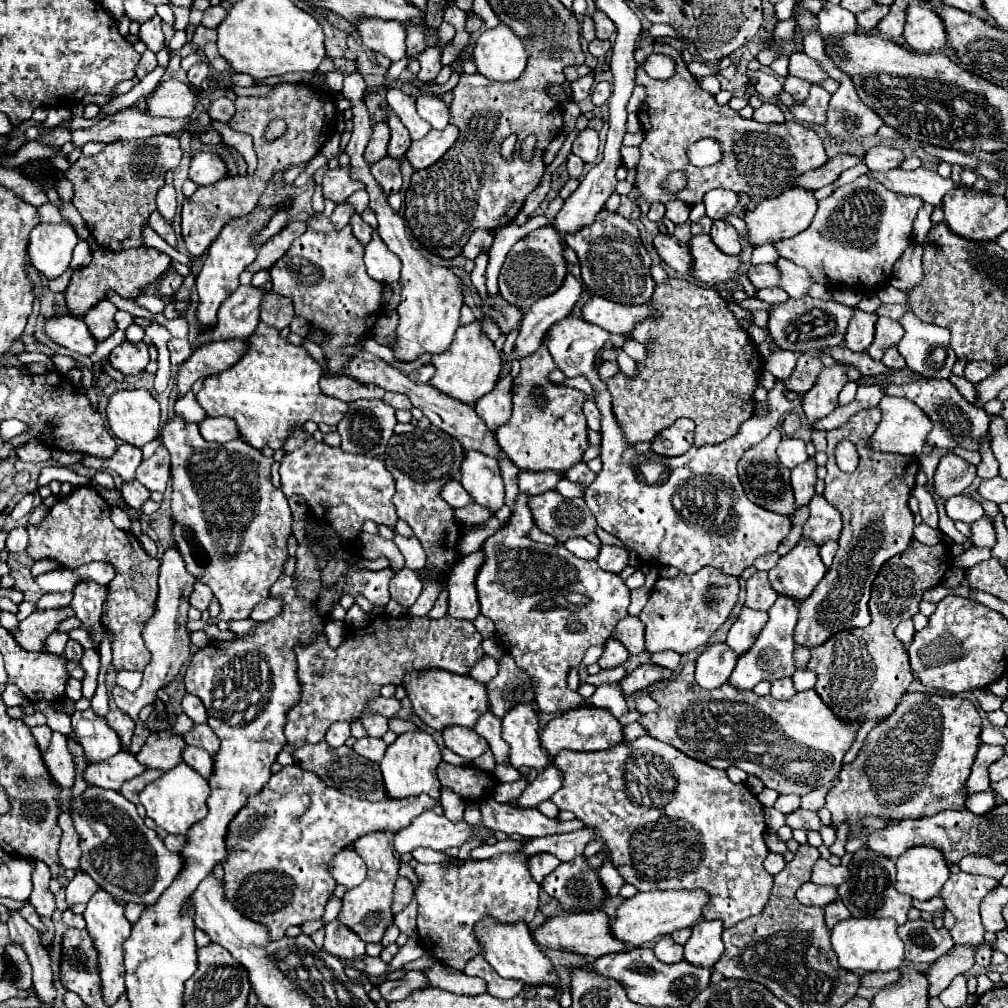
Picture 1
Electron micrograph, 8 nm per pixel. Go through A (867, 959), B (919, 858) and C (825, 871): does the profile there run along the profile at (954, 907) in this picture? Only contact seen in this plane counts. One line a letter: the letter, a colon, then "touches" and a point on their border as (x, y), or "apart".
A: apart
B: touches (944, 884)
C: apart

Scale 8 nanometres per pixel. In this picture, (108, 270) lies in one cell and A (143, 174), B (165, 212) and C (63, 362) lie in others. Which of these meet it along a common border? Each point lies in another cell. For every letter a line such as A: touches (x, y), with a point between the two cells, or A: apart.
A: touches (120, 250)
B: apart
C: apart

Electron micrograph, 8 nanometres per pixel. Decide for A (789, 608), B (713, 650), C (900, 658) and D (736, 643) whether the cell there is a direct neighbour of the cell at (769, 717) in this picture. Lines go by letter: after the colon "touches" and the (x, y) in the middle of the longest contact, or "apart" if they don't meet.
A: touches (737, 687)
B: touches (701, 686)
C: touches (832, 710)
D: apart

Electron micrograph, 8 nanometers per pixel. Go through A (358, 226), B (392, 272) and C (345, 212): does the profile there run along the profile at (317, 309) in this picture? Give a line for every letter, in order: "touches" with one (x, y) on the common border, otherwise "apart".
A: touches (355, 236)
B: touches (366, 268)
C: touches (335, 227)

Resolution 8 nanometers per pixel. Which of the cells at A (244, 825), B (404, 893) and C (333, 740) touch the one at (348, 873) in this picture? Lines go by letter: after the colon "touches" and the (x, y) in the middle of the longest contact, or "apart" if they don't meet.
A: touches (329, 863)
B: apart
C: apart

